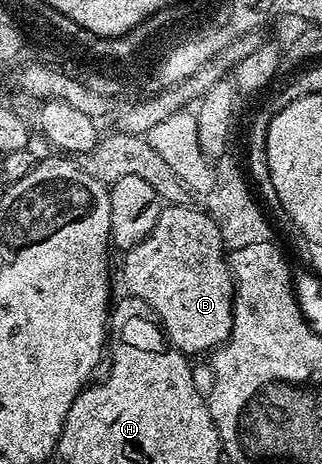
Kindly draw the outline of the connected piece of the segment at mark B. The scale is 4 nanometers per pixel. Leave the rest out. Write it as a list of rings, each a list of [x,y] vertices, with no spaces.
[[[183,204],[161,207],[160,217],[151,234],[141,244],[135,244],[123,253],[124,284],[138,299],[152,304],[162,331],[173,348],[185,354],[211,353],[219,349],[232,332],[233,271],[218,226],[206,211],[190,207]]]

